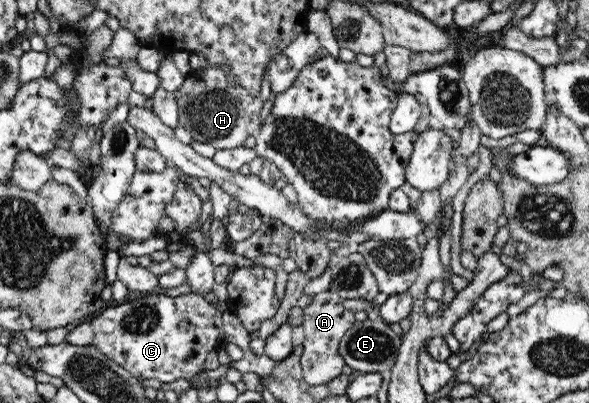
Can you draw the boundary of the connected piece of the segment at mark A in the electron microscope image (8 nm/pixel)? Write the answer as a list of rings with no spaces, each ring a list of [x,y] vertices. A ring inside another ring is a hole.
[[[328,290],[313,297],[313,302],[304,309],[303,322],[305,340],[302,344],[300,365],[304,380],[312,386],[323,385],[341,375],[346,364],[338,353],[339,343],[345,332],[351,329],[355,314],[343,305],[343,298],[336,292]]]

